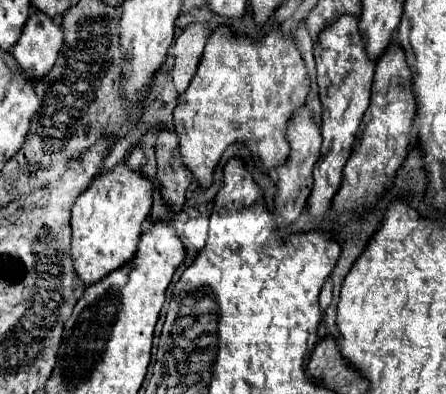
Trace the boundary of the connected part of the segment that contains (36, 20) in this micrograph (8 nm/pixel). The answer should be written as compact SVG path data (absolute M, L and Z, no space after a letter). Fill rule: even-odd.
M37 11L27 19L19 41L11 47L11 53L21 69L27 69L31 77L41 77L53 67L61 45L63 27L57 19Z

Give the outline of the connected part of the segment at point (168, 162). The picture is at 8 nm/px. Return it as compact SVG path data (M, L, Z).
M161 127L155 143L157 179L161 183L163 199L179 211L185 203L185 193L191 183L191 171L183 165L179 153L179 137L173 129Z

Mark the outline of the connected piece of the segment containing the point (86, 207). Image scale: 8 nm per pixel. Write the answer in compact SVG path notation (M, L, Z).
M121 161L111 169L103 169L93 177L85 193L81 193L73 203L71 213L71 259L79 277L87 285L97 283L101 277L125 265L135 255L141 225L151 213L151 205L153 181L141 171L129 169L127 161Z

